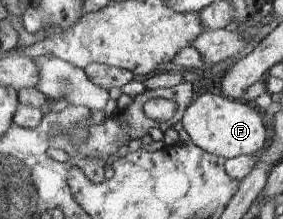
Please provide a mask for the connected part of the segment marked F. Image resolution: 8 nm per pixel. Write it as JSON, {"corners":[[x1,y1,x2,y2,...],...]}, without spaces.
{"corners":[[205,93,189,105,182,120,182,126,191,142,203,150,226,159,238,156,251,156,267,144,267,128,260,109,244,100,233,100,221,94]]}

